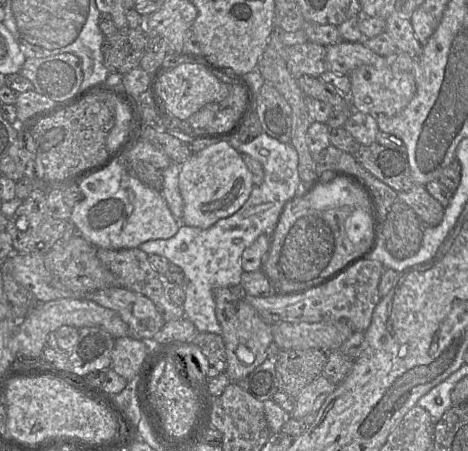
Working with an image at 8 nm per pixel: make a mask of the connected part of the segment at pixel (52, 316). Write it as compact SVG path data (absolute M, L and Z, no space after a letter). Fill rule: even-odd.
M60 298L47 302L40 301L25 318L19 321L19 356L41 357L49 333L57 331L63 325L73 326L78 329L100 326L115 339L132 336L129 326L122 320L119 313L87 298Z

